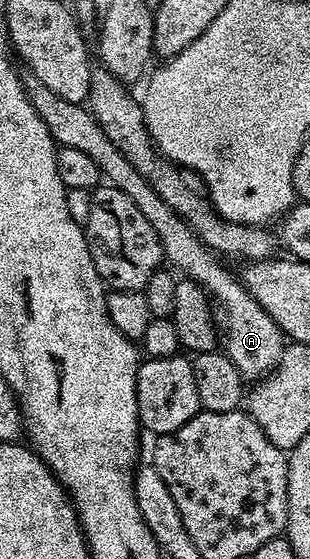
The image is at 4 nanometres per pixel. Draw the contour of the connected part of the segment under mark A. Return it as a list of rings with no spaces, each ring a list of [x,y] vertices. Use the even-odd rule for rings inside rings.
[[[29,73],[22,75],[22,88],[28,93],[28,101],[32,101],[32,107],[36,109],[36,113],[40,113],[40,121],[48,125],[48,133],[52,133],[55,144],[58,147],[81,149],[82,152],[88,153],[88,157],[96,161],[101,178],[109,186],[120,189],[120,193],[128,193],[128,197],[132,197],[132,202],[136,204],[136,209],[144,213],[148,225],[156,229],[156,237],[160,237],[163,260],[167,264],[171,263],[169,266],[175,272],[183,271],[181,274],[185,278],[198,283],[210,296],[220,316],[224,343],[226,339],[224,354],[236,365],[243,380],[265,379],[282,359],[284,336],[282,330],[276,325],[276,321],[272,321],[272,317],[268,317],[268,313],[264,313],[260,304],[250,296],[241,278],[235,272],[233,275],[225,267],[227,264],[209,247],[206,247],[204,241],[200,241],[198,234],[174,212],[172,205],[167,205],[160,197],[160,193],[156,193],[156,189],[148,185],[148,181],[134,168],[132,161],[128,161],[128,157],[124,157],[124,153],[120,153],[120,149],[116,149],[116,145],[108,141],[106,130],[94,120],[94,116],[83,104],[64,101],[64,97],[52,93],[52,89],[48,89],[48,85],[40,81],[40,77]]]

